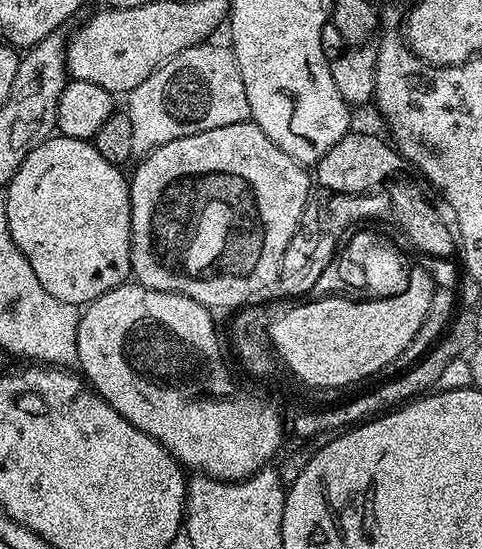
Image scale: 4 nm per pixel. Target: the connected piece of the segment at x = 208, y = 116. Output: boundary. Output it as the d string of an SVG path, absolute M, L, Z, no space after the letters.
M213 42L195 44L193 48L182 50L174 58L170 58L142 86L127 93L126 111L130 118L130 126L134 126L134 153L147 154L152 149L166 142L174 142L178 138L193 136L206 130L214 130L218 126L242 124L249 119L246 102L246 86L242 86L242 78L238 68L232 68L236 61L231 47L219 48Z

